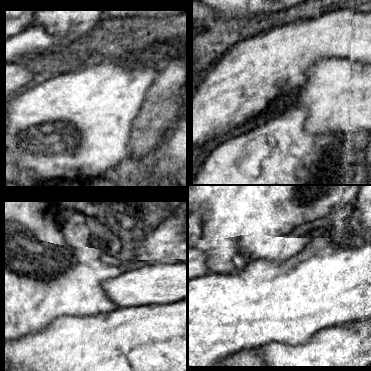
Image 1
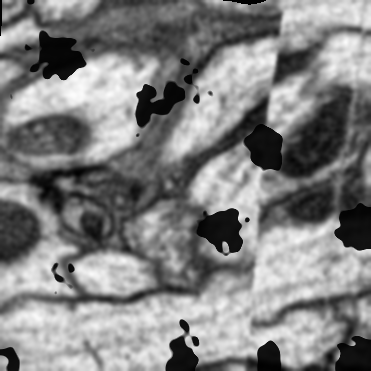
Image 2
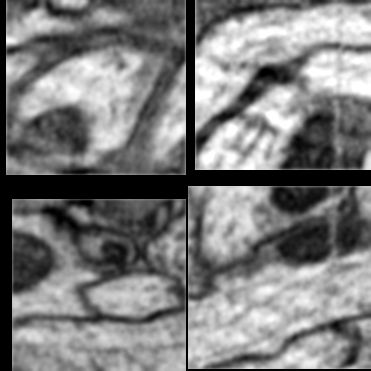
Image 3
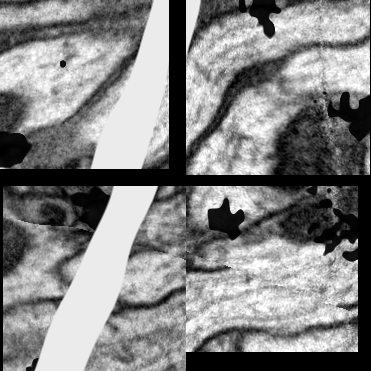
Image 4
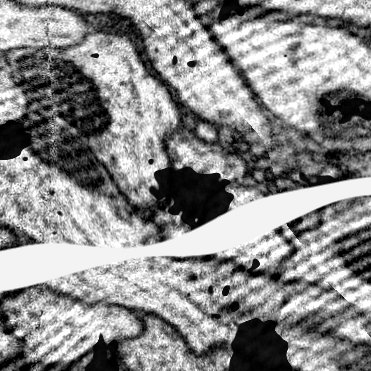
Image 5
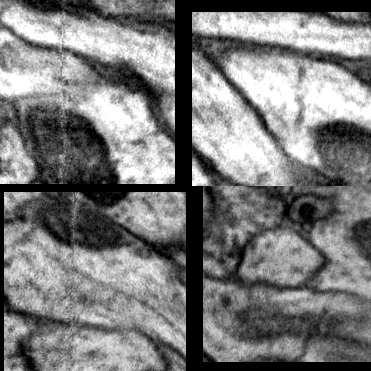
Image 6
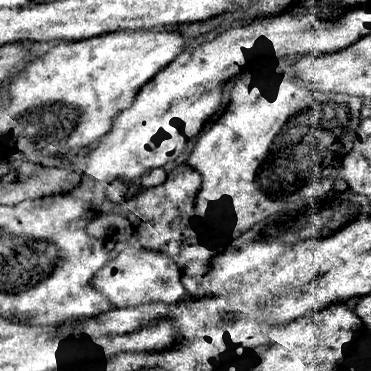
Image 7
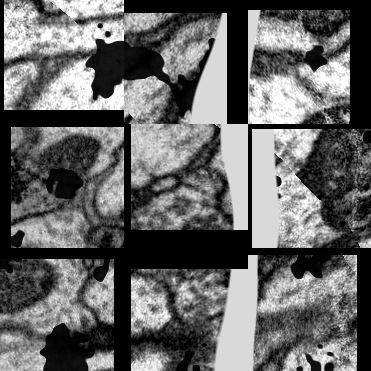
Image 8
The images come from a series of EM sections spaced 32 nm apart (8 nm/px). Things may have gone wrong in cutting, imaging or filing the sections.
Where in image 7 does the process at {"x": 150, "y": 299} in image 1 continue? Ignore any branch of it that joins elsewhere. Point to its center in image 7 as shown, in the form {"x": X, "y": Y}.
{"x": 139, "y": 277}

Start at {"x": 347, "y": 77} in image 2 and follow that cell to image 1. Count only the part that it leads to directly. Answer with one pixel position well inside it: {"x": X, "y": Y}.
{"x": 338, "y": 96}

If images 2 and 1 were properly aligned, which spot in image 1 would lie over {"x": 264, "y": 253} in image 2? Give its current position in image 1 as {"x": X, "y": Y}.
{"x": 299, "y": 283}

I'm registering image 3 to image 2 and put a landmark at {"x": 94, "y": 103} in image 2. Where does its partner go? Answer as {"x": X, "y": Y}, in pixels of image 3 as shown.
{"x": 86, "y": 101}

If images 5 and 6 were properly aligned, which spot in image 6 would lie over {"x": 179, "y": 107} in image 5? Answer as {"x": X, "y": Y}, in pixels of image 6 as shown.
{"x": 216, "y": 174}

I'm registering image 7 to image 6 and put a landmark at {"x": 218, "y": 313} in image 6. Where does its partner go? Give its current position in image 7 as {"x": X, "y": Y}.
{"x": 199, "y": 328}

